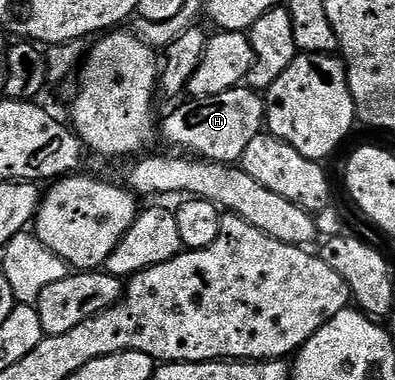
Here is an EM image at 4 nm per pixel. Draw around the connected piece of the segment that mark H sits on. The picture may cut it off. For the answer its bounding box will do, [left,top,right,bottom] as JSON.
[165,87,266,163]

